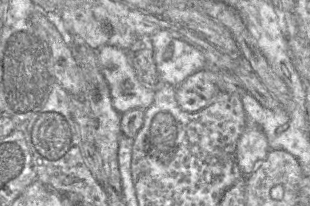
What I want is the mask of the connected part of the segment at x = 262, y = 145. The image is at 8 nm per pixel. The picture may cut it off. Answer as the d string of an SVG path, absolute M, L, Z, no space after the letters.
M247 122L236 146L236 161L243 176L248 177L252 174L269 151L264 132L258 126Z

